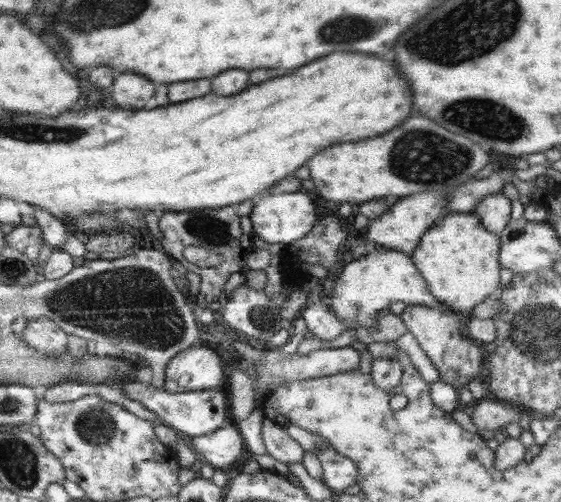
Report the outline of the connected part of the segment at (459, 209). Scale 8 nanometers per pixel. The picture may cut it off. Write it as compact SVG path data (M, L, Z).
M495 169L487 178L468 179L453 189L449 198L453 213L472 213L475 206L489 194L502 192L504 182L511 183L509 169Z

